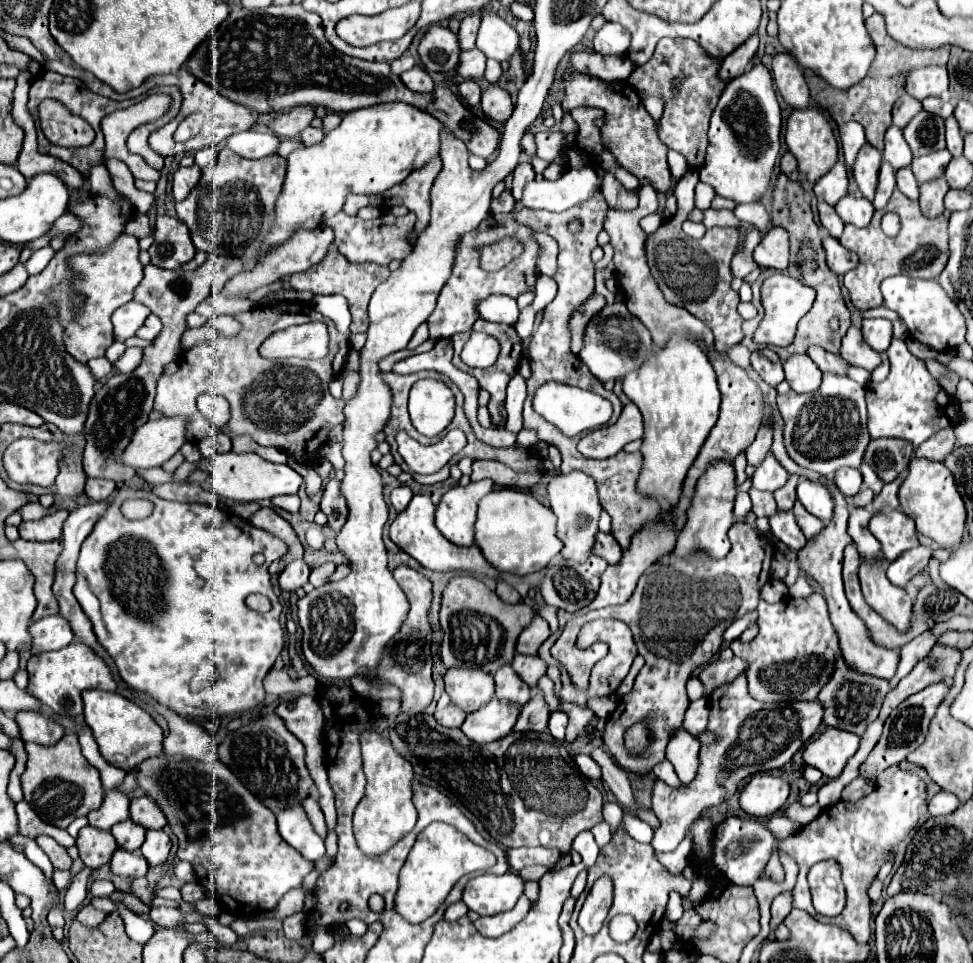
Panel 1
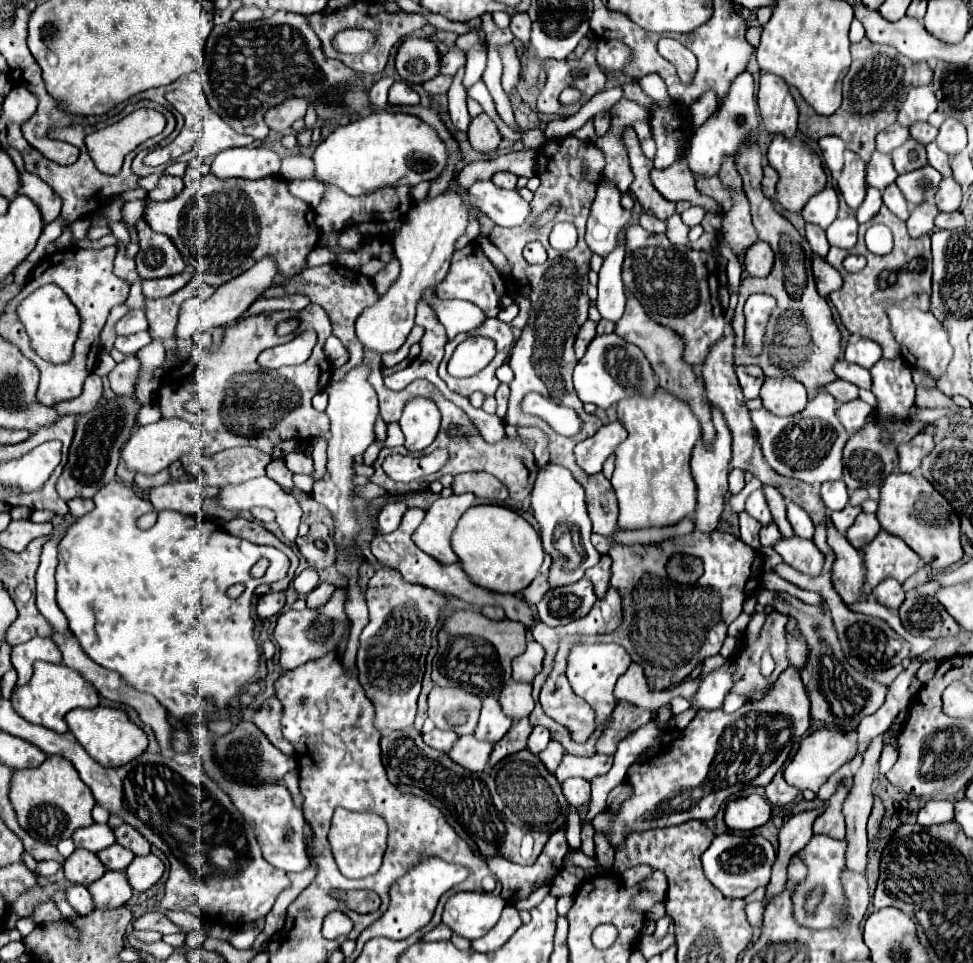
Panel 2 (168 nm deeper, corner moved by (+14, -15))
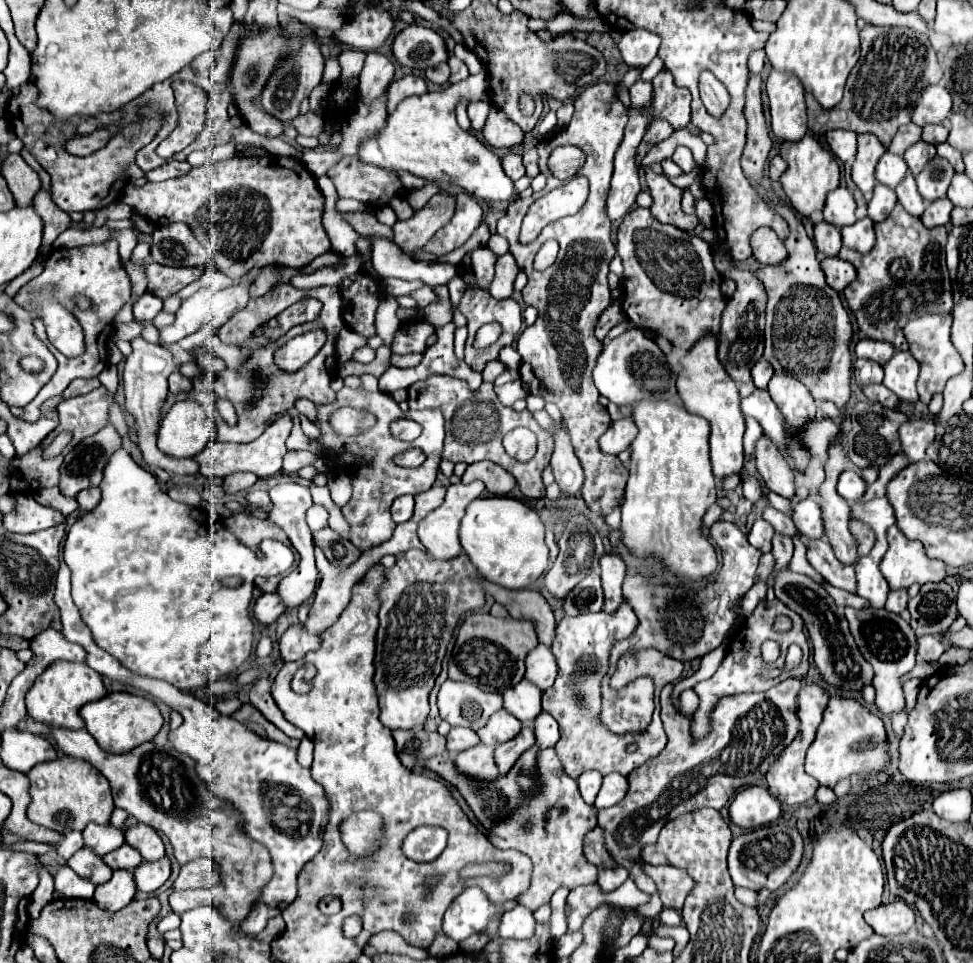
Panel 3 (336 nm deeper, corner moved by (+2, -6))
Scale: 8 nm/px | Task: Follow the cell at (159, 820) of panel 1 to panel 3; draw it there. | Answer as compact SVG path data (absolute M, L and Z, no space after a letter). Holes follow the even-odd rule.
M136 824L134 828L126 830L126 842L136 848L144 862L156 862L164 858L164 844L154 828L146 824Z

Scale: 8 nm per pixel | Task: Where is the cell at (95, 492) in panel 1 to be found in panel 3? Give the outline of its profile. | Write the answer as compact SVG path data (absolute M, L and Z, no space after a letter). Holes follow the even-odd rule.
M86 488L76 496L76 500L82 512L90 512L100 502L100 488Z

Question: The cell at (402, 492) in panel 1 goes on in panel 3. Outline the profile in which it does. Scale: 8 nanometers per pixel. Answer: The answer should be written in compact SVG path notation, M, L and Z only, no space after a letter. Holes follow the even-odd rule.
M398 496L394 500L394 504L392 504L392 520L396 524L410 520L412 512L414 512L414 498L412 496Z

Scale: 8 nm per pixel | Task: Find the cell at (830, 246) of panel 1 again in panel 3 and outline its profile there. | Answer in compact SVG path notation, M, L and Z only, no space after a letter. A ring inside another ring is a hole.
M838 256L824 258L822 260L822 270L826 274L826 282L838 292L842 292L856 278L856 268L850 262L840 260Z

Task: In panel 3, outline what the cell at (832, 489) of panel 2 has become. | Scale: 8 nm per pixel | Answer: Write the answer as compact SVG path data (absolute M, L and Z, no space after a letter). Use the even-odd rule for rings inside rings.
M844 470L838 480L838 494L848 502L856 502L866 492L866 482L856 470Z

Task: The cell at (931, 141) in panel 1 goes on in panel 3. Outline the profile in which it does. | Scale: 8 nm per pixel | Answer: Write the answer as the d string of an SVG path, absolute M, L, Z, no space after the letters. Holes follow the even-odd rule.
M916 142L914 146L910 146L906 152L904 152L904 162L908 164L910 172L916 176L922 172L922 168L936 156L936 148L926 144L926 142Z

